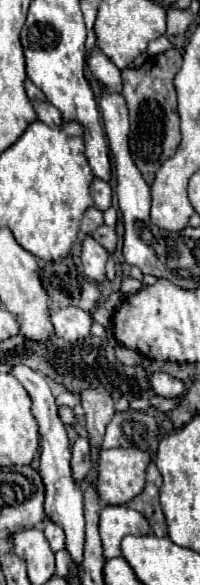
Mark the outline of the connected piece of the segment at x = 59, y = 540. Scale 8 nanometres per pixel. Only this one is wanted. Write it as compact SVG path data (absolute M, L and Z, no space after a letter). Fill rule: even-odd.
M47 522L45 528L43 528L43 534L45 534L45 538L47 538L53 552L59 552L59 550L65 548L65 534L63 534L61 526L57 526L53 522Z

